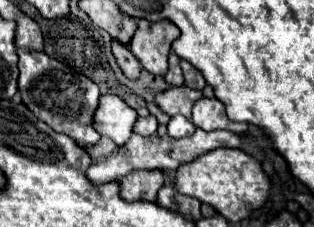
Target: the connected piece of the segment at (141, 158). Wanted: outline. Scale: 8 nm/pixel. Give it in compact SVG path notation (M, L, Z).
M196 129L194 135L182 137L182 139L172 139L168 135L164 137L156 135L152 139L144 139L134 133L130 141L124 143L122 147L112 143L108 137L102 137L100 143L96 143L96 147L86 147L86 151L92 155L92 165L88 167L86 175L88 179L92 179L92 183L108 183L112 179L122 179L124 175L136 169L178 169L182 163L190 163L198 155L204 155L214 147L240 147L240 143L242 143L242 135L236 135L230 131L216 131L214 135L202 129Z

